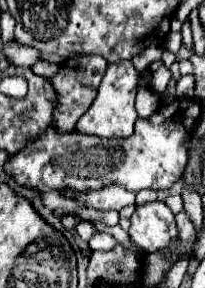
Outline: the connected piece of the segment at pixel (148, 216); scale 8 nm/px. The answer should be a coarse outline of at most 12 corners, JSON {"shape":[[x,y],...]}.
{"shape":[[160,201],[136,205],[130,239],[146,253],[162,251],[178,233]]}

